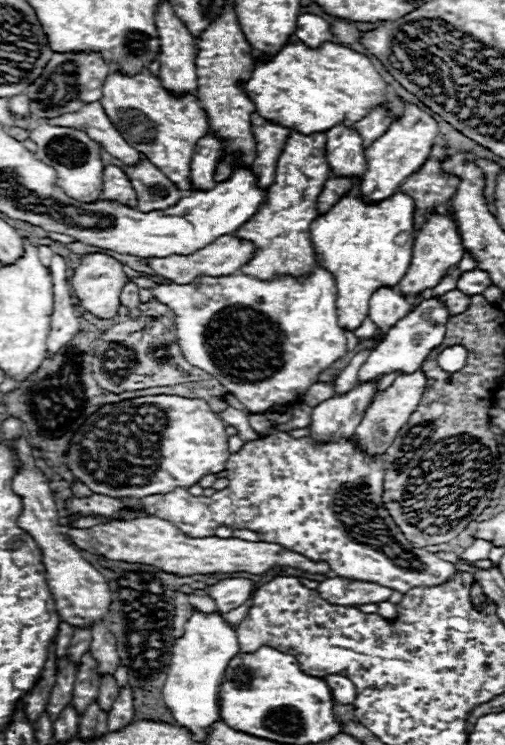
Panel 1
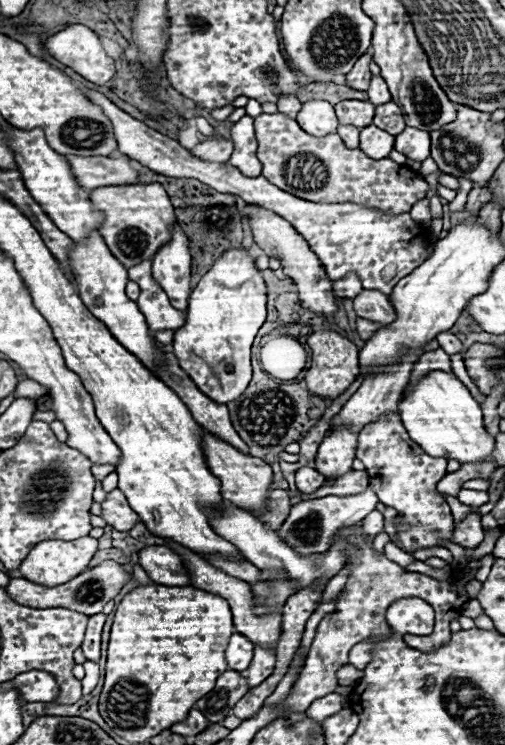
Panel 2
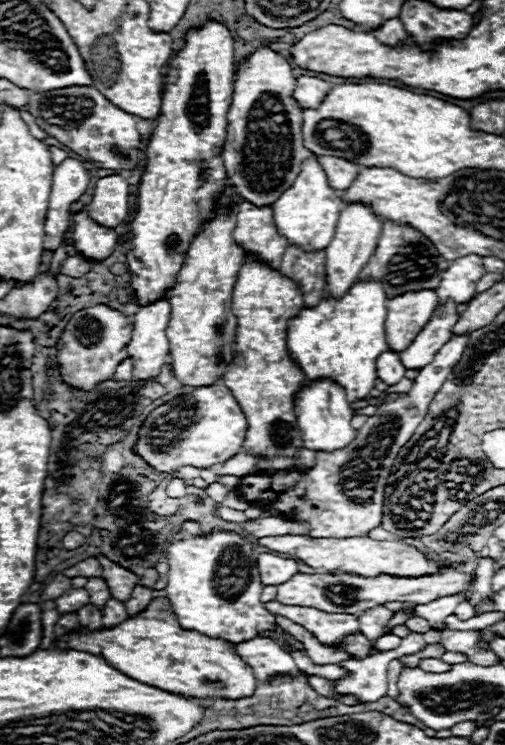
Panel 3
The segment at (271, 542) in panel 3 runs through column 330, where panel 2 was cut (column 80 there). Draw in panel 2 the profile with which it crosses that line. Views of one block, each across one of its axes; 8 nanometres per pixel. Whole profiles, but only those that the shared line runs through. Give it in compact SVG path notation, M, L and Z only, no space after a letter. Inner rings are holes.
M90 536L70 540L70 542L44 540L44 542L38 542L30 550L30 554L26 556L26 560L20 566L20 572L22 572L22 578L26 578L30 582L36 582L40 586L58 586L58 584L64 584L64 582L72 580L74 576L82 574L88 568L88 562L96 554L96 550L98 550L98 540L90 538Z

